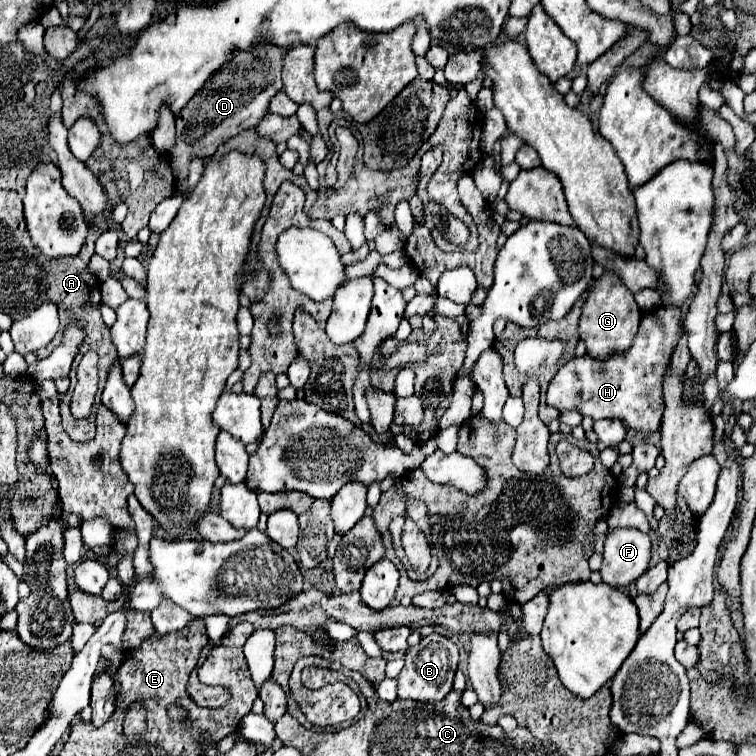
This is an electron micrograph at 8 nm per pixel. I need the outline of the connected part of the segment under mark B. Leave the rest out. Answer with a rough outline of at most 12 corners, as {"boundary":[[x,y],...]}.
{"boundary":[[440,634],[408,648],[398,698],[438,702],[458,648]]}

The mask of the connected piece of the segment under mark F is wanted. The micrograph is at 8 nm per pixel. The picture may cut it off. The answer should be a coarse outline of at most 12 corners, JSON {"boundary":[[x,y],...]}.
{"boundary":[[608,530],[600,576],[628,586],[648,570],[650,536]]}

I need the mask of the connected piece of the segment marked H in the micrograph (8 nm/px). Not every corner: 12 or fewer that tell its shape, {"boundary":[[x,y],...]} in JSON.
{"boundary":[[678,306],[646,312],[628,350],[568,360],[548,404],[656,432]]}

